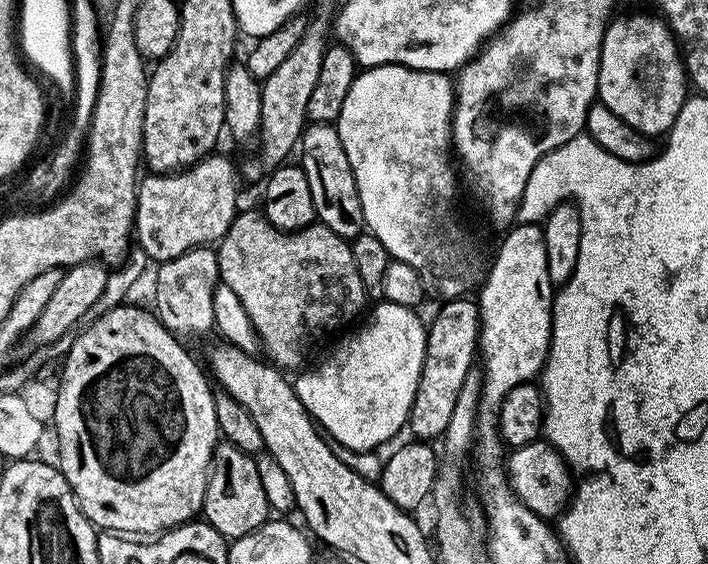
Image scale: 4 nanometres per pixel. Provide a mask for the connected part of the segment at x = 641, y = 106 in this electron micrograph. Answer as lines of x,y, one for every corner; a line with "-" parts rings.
636,12
633,16
617,15
605,27
602,46
600,47
600,65
598,66
599,103
605,104
610,111
618,114
626,126
638,130
643,136
663,137
674,126
678,110
682,110
685,100
690,95
690,81
682,59
678,41
671,28
659,15
643,16

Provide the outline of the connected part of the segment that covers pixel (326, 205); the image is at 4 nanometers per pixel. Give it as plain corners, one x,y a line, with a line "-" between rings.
309,123
300,136
298,163
304,169
306,182
310,182
310,198
314,202
316,220
334,234
351,241
366,230
362,214
362,198
358,198
358,182
354,182
354,170
350,170
350,158
342,146
342,138
335,124

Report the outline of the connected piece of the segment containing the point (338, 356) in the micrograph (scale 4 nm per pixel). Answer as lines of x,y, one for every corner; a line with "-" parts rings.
387,302
377,303
373,308
376,309
367,313
368,321
361,332
346,337
313,372
301,371
301,376
294,380
302,406
312,415
317,425
340,448
349,448
355,452
379,449
379,444
386,443
399,428
403,429
407,425
426,354
428,329
425,321
420,321
419,311

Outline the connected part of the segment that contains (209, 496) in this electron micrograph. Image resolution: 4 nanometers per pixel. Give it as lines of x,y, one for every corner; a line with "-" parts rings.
227,442
217,443
212,455
202,516
207,524
214,526
214,530
229,541
258,530
269,519
266,490
262,490
262,478
258,478
256,462
257,457
253,453
238,450
238,446

